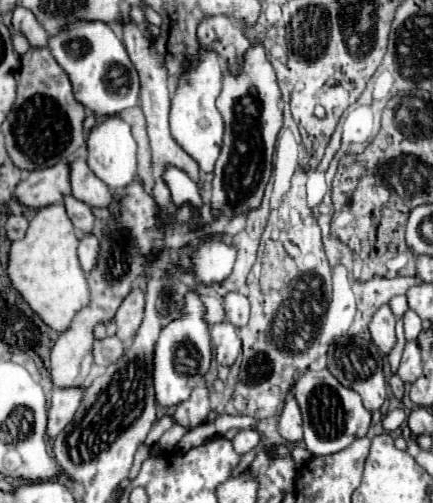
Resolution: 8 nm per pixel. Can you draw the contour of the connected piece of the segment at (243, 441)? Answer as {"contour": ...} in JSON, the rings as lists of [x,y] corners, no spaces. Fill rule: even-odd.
{"contour":[[[255,428],[239,430],[239,432],[235,434],[235,438],[233,438],[233,448],[235,448],[235,452],[237,452],[239,456],[243,456],[245,452],[253,450],[261,440],[263,440],[263,436],[261,436],[261,432],[255,430]]]}

